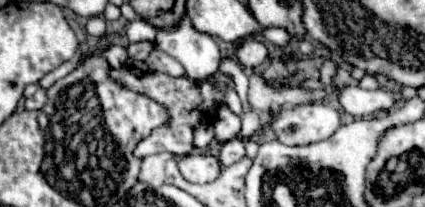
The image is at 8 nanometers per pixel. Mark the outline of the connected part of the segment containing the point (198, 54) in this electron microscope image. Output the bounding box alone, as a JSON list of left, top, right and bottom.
[154,16,220,82]

